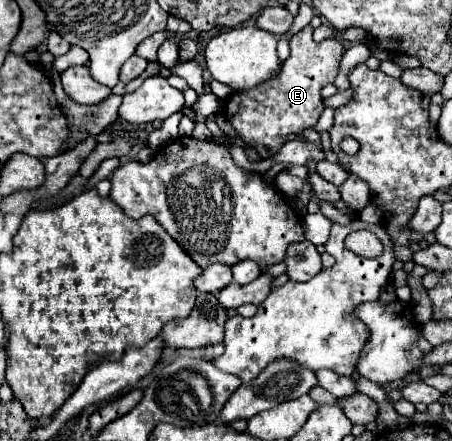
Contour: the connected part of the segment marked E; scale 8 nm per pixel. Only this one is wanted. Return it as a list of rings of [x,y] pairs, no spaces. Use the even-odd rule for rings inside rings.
[[[306,25],[292,37],[290,57],[282,63],[278,75],[266,81],[266,85],[258,85],[258,89],[242,93],[232,93],[226,99],[226,119],[234,125],[240,139],[252,145],[262,159],[276,155],[288,135],[296,135],[298,131],[316,125],[320,113],[324,111],[320,89],[328,83],[334,83],[338,75],[338,59],[342,57],[344,47],[338,43],[338,39],[324,39],[322,43],[316,43],[312,39],[312,31],[312,25]]]

